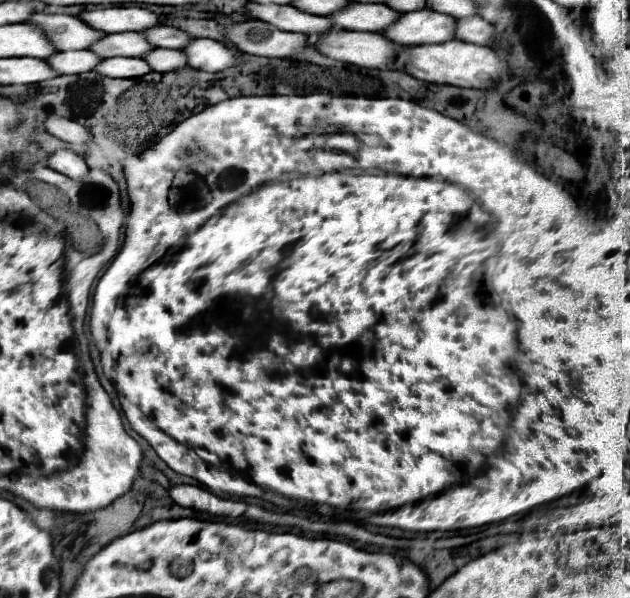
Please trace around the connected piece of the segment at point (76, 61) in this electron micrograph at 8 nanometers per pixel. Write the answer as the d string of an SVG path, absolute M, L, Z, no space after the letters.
M88 49L84 51L62 51L56 53L56 57L46 59L52 69L56 69L58 75L72 75L72 73L86 73L92 71L94 65L100 61L100 57Z

